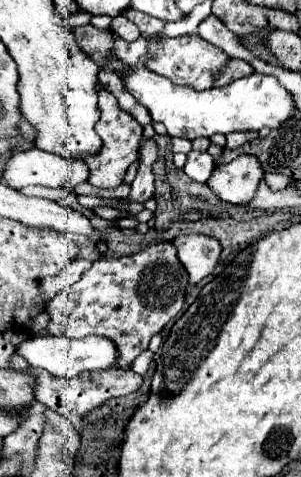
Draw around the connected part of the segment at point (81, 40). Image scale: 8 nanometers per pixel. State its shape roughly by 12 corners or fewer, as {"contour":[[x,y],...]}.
{"contour":[[76,27],[80,49],[106,71],[120,67],[108,59],[112,31]]}

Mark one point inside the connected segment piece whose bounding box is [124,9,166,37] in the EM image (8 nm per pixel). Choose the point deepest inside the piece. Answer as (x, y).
(147, 25)

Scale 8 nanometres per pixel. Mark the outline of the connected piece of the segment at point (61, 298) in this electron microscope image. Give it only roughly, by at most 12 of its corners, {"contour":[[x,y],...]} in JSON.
{"contour":[[172,243],[96,259],[46,303],[52,335],[108,337],[118,369],[178,315]]}

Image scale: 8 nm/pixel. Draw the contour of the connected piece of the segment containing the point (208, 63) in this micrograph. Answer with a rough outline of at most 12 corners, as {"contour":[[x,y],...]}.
{"contour":[[198,35],[150,41],[146,67],[212,87],[228,55]]}

